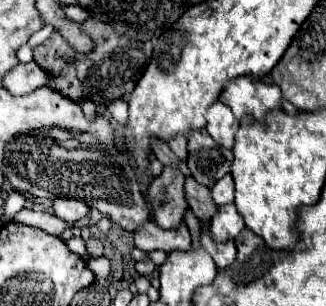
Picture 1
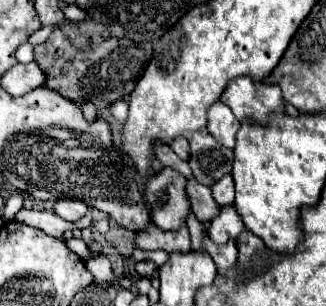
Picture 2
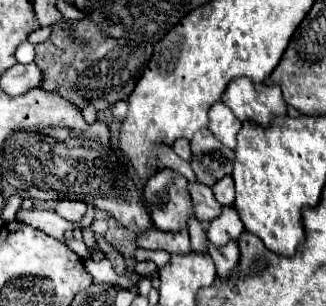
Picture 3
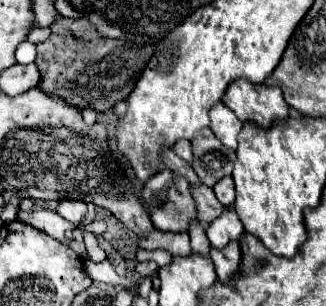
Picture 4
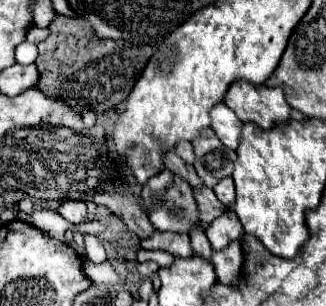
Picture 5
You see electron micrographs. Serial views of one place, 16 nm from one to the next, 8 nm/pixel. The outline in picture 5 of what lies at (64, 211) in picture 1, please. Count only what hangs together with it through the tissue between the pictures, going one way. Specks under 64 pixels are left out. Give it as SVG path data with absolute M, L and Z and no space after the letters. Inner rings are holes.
M66 200L58 206L58 214L62 218L66 218L72 224L80 224L86 218L86 204L84 202L76 202L76 200Z

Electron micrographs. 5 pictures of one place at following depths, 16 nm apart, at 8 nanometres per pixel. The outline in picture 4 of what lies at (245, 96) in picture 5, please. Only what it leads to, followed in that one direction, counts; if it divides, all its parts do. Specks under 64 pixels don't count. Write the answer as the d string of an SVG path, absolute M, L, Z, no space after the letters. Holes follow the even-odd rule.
M234 80L228 90L222 96L222 102L238 116L238 120L252 120L262 128L270 126L270 120L276 118L288 118L288 104L282 96L282 90L278 86L266 86L266 84L252 84L250 80Z

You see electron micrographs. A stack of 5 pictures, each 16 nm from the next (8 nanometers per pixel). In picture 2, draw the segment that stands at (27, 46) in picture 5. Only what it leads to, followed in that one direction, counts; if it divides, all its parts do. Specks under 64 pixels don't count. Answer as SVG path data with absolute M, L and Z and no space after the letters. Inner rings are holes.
M26 42L26 44L22 44L16 51L16 58L19 63L27 64L34 60L34 48Z

